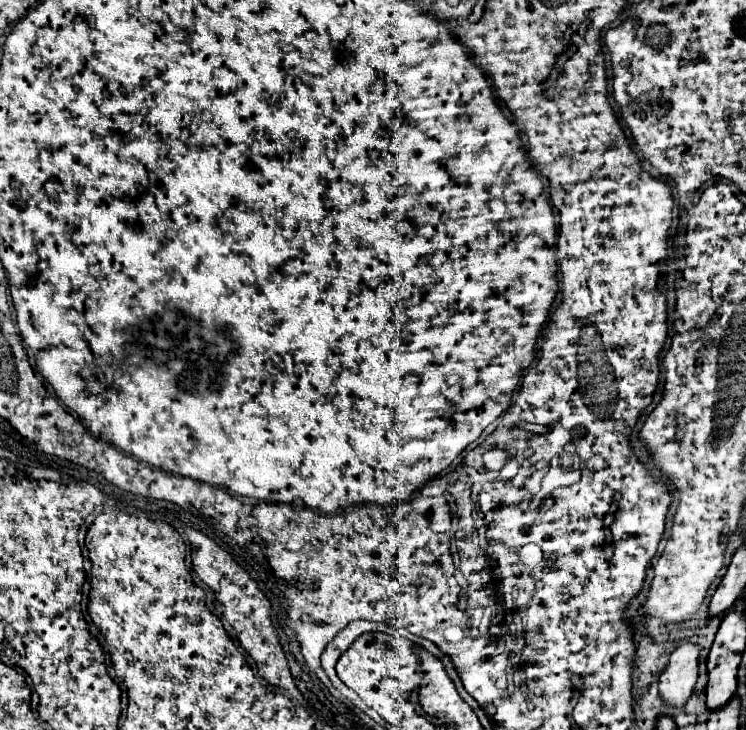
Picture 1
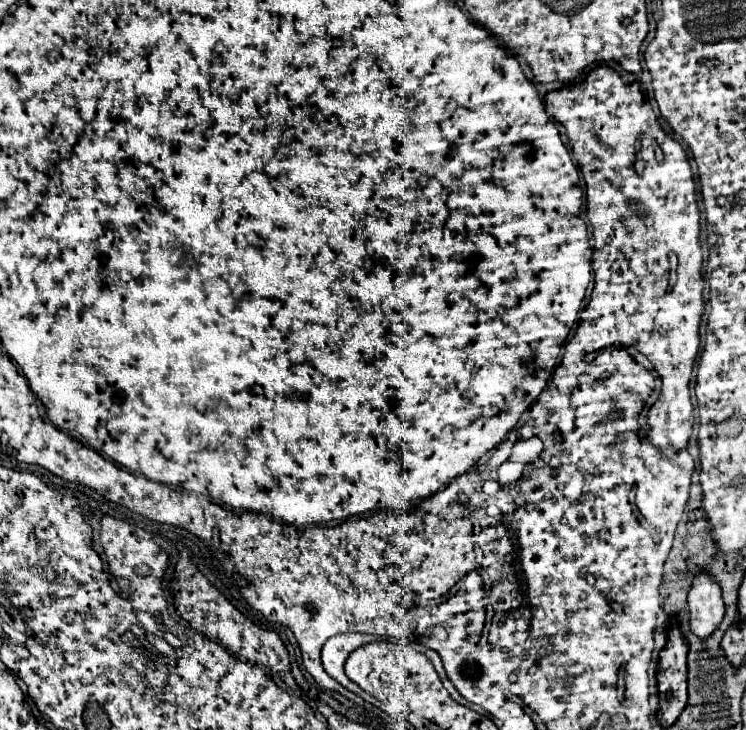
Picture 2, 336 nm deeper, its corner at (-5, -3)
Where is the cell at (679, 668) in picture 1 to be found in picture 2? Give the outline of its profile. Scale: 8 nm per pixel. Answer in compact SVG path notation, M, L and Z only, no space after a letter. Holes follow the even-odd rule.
M697 573L689 589L691 607L691 631L705 639L711 635L725 615L725 605L721 597L721 587L707 573Z

